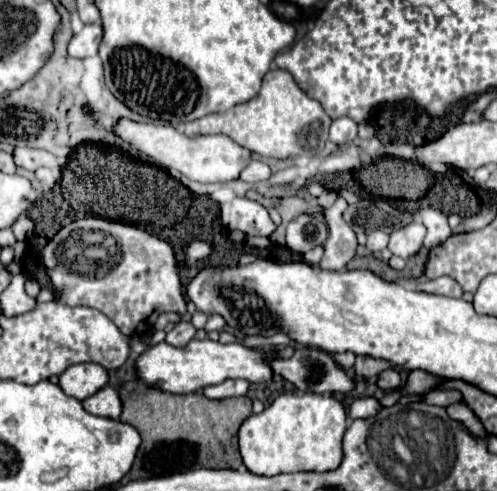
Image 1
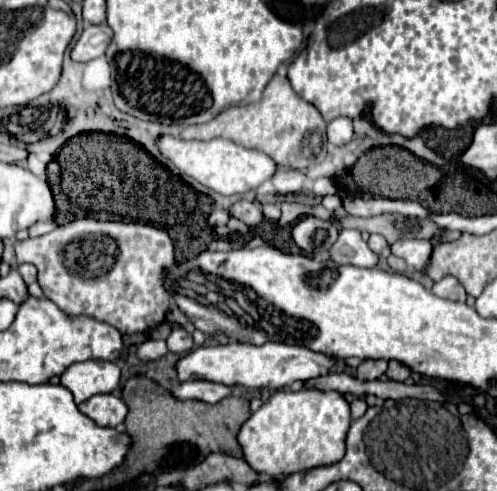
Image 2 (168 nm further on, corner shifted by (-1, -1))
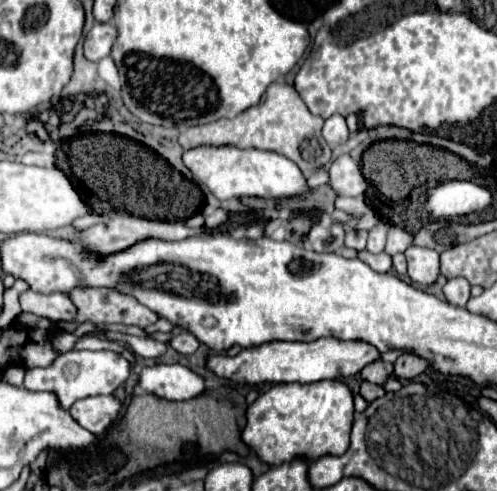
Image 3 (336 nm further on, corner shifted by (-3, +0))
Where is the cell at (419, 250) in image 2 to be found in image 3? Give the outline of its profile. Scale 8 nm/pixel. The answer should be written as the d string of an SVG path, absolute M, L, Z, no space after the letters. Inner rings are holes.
M409 246L405 250L409 278L419 284L433 284L439 276L439 254L431 248Z

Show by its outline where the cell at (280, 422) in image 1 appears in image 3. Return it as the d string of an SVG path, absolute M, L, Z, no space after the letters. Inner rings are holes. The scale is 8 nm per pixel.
M339 380L275 384L247 408L247 426L241 438L257 452L259 460L269 466L279 466L297 458L315 462L327 454L341 456L349 448L353 414L351 390Z

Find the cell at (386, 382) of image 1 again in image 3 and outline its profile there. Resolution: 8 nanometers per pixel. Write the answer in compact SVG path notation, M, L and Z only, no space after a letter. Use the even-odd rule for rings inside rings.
M401 354L393 364L393 374L399 380L411 380L417 374L421 374L427 368L427 360L415 356L415 354Z

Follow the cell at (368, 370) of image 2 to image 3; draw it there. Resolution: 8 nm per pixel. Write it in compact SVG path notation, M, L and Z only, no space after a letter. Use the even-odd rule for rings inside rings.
M375 360L371 364L367 364L363 370L361 370L361 378L367 380L367 382L373 382L373 384L383 384L393 372L393 364L391 362L383 362L383 360Z

